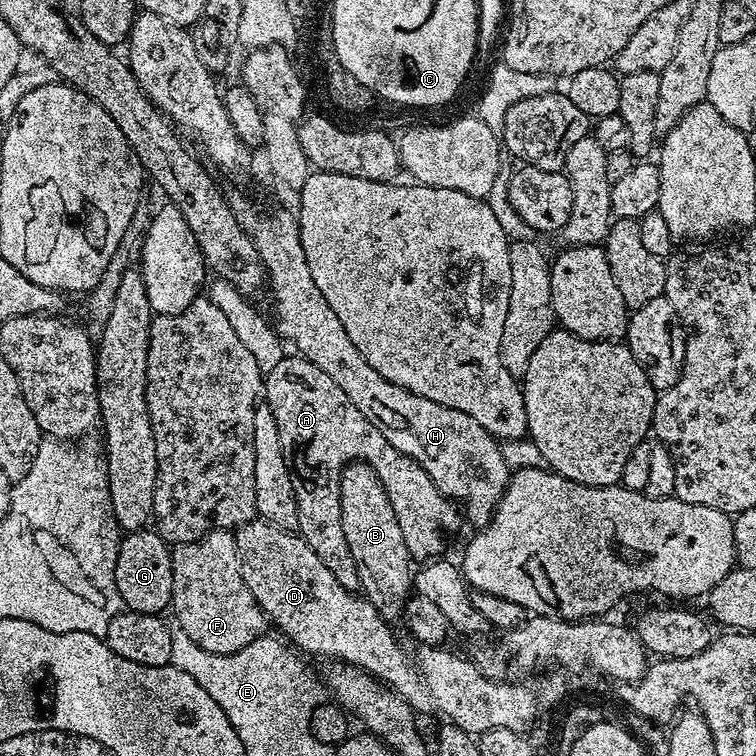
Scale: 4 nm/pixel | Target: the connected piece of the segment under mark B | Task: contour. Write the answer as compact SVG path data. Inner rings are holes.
M350 464L347 468L340 471L340 509L342 510L342 534L346 534L346 546L350 546L350 558L354 558L354 566L356 567L358 582L360 583L359 591L362 593L364 599L374 605L382 619L389 622L399 621L404 610L404 604L414 592L414 564L406 550L406 538L402 538L402 529L398 527L398 517L394 514L394 506L390 506L390 498L386 494L386 490L378 477L365 464Z

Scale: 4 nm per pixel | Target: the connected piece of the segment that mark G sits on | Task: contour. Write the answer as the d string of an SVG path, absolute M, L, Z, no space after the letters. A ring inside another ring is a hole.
M155 530L129 532L120 541L118 562L114 566L114 582L121 605L129 612L151 616L163 613L171 605L174 574L172 548Z

